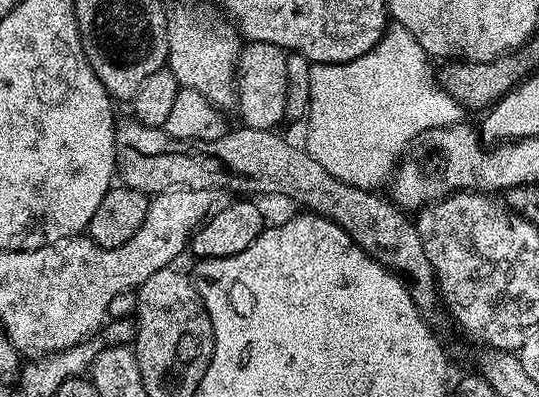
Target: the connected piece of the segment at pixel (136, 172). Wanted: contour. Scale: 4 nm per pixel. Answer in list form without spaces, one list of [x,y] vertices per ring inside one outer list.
[[[127,117],[126,120],[119,122],[114,129],[114,148],[116,149],[116,175],[119,180],[125,186],[136,189],[137,191],[144,191],[147,193],[157,193],[159,191],[172,191],[176,187],[193,187],[195,189],[206,189],[211,185],[209,183],[215,183],[218,187],[223,187],[226,191],[238,191],[234,193],[245,193],[250,197],[258,197],[254,195],[283,195],[286,199],[295,199],[298,203],[303,203],[303,208],[309,209],[311,212],[323,215],[324,218],[332,220],[336,225],[340,225],[345,229],[352,237],[352,241],[356,245],[360,245],[360,249],[364,249],[371,257],[373,257],[377,263],[382,263],[389,271],[393,271],[398,276],[399,280],[406,286],[408,293],[412,297],[412,301],[418,306],[419,311],[423,313],[430,313],[430,310],[435,306],[436,308],[440,303],[440,296],[438,293],[438,282],[434,280],[434,270],[432,269],[432,261],[428,261],[428,253],[424,253],[424,241],[420,241],[420,233],[418,232],[417,222],[413,218],[410,219],[405,210],[399,207],[397,203],[391,201],[389,198],[381,199],[380,196],[374,195],[373,190],[365,187],[353,187],[348,185],[344,181],[340,181],[336,177],[332,177],[332,173],[328,173],[328,169],[324,169],[317,163],[314,158],[310,156],[301,146],[298,147],[294,143],[289,143],[286,139],[281,139],[278,133],[274,131],[261,131],[260,129],[252,129],[251,127],[242,125],[239,126],[239,131],[234,129],[227,130],[225,135],[221,135],[215,143],[205,143],[204,141],[196,141],[195,139],[173,139],[165,129],[161,127],[149,127],[143,123],[138,122],[133,117]]]

